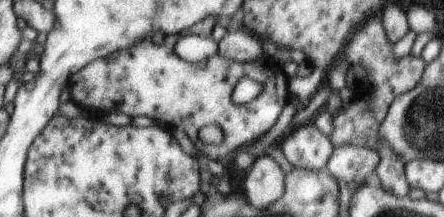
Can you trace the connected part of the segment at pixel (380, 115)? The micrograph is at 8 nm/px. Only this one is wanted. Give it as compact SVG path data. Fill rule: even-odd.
M382 18L366 19L349 38L344 47L343 60L348 65L361 66L367 71L367 76L360 81L357 88L345 92L345 103L342 111L333 116L333 131L328 135L332 147L341 145L366 146L378 152L381 157L376 175L380 177L380 185L394 193L396 197L406 197L410 193L410 182L407 180L406 165L402 163L400 155L392 151L388 143L380 139L380 124L387 119L388 109L391 108L392 101L400 97L403 93L408 93L420 77L427 62L421 57L404 56L398 60L394 58L392 41L388 39Z

